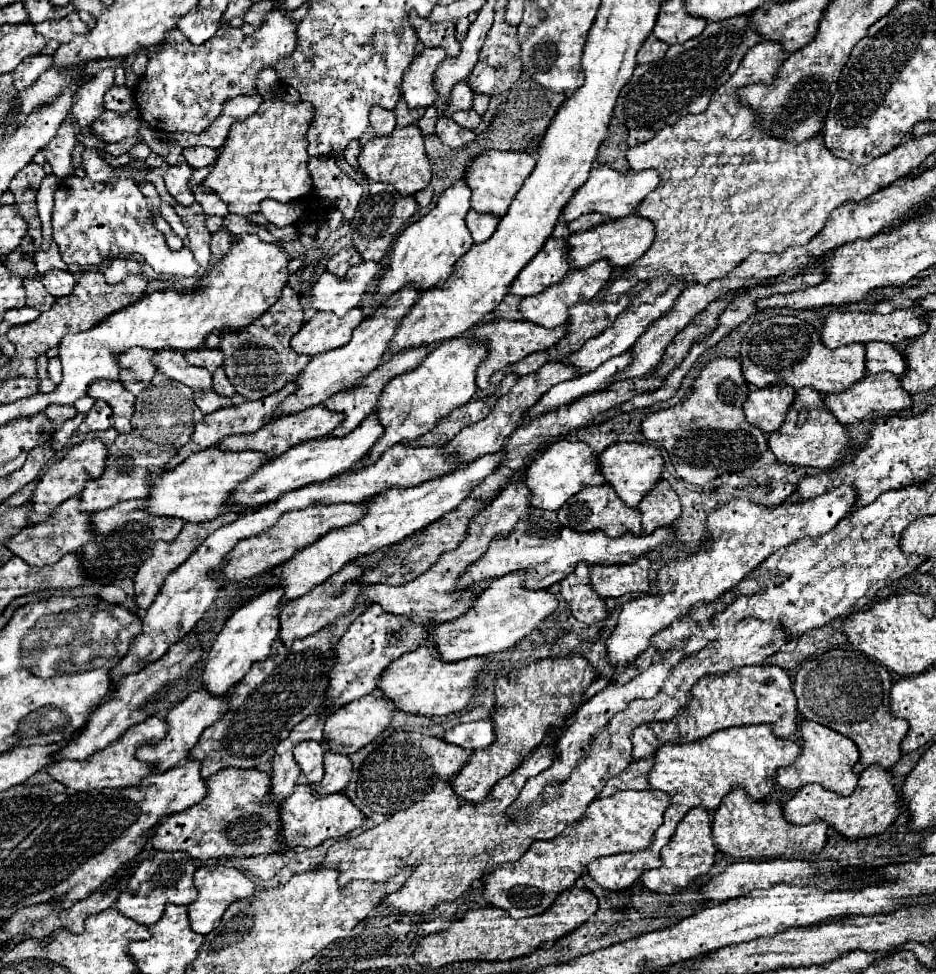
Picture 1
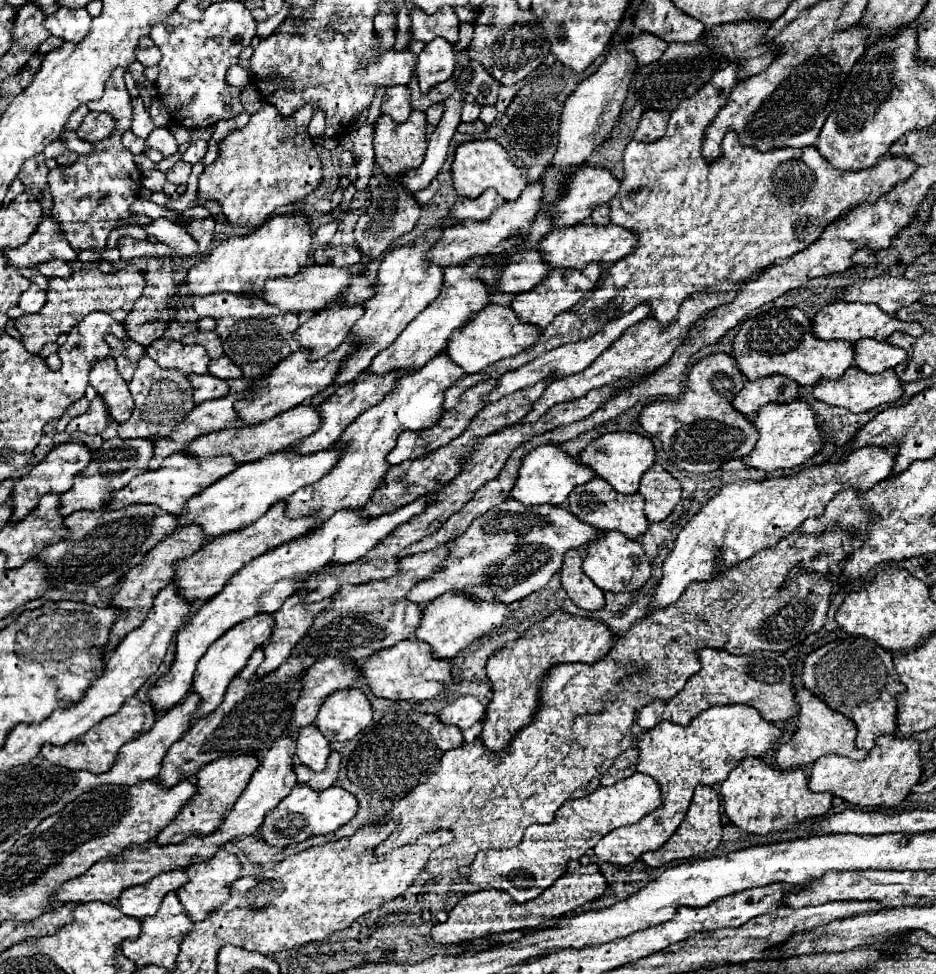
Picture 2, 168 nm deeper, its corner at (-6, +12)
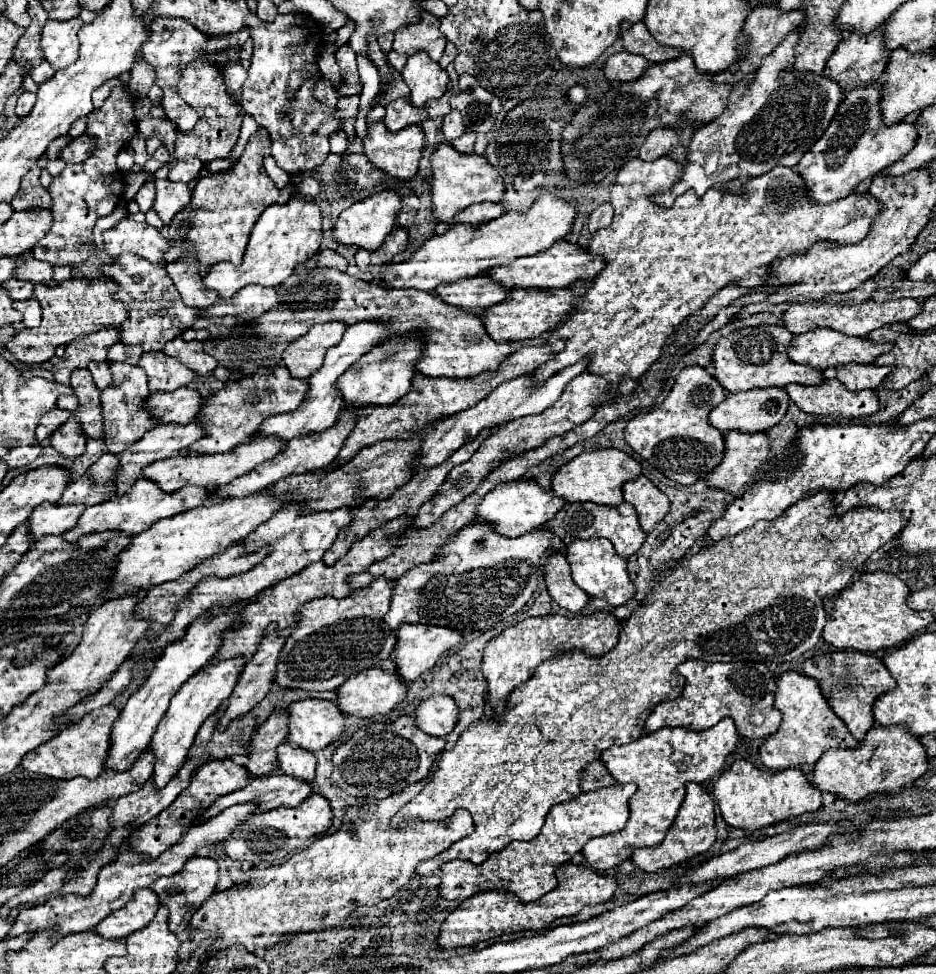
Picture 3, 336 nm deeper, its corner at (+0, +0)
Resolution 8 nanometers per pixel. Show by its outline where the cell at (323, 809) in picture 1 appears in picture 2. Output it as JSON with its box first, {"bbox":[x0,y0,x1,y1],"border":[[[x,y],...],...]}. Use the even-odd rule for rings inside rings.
{"bbox":[258,785,358,847],"border":[[[296,785],[274,809],[264,817],[264,823],[258,829],[258,837],[274,847],[286,847],[300,843],[312,835],[332,833],[338,827],[346,825],[358,811],[358,801],[346,789],[332,785],[326,791],[314,791],[306,785]]]}

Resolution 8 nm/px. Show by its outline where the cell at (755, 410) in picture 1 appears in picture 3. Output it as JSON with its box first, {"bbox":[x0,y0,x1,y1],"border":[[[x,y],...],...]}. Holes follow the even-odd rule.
{"bbox":[710,387,790,433],"border":[[[766,387],[766,389],[750,389],[744,393],[734,393],[728,395],[726,401],[722,401],[718,407],[710,411],[710,425],[720,429],[722,433],[740,429],[744,433],[758,433],[758,431],[768,431],[770,427],[778,425],[780,419],[786,415],[790,397],[784,389],[778,387]]]}

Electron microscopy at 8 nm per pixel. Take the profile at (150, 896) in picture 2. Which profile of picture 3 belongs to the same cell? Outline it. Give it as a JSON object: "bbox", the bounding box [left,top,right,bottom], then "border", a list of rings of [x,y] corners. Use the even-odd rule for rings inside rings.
{"bbox":[94,889,158,939],"border":[[[136,889],[134,897],[122,909],[116,909],[114,913],[110,913],[110,917],[102,919],[94,927],[94,931],[102,937],[124,939],[130,933],[146,927],[154,919],[158,907],[158,895],[152,889]]]}

